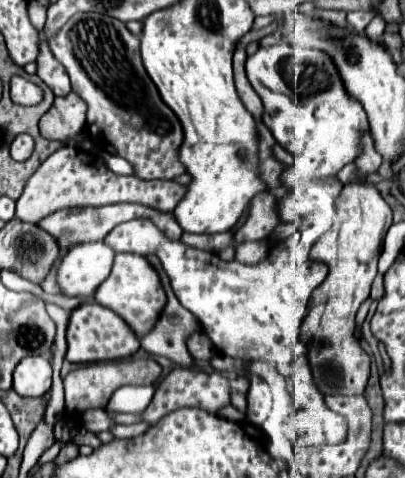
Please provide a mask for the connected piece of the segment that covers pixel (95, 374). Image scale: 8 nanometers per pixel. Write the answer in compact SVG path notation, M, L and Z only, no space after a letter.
M119 360L119 362L97 362L69 372L63 378L65 386L65 416L81 420L85 410L105 408L111 394L125 384L155 384L161 374L161 366L155 360Z

